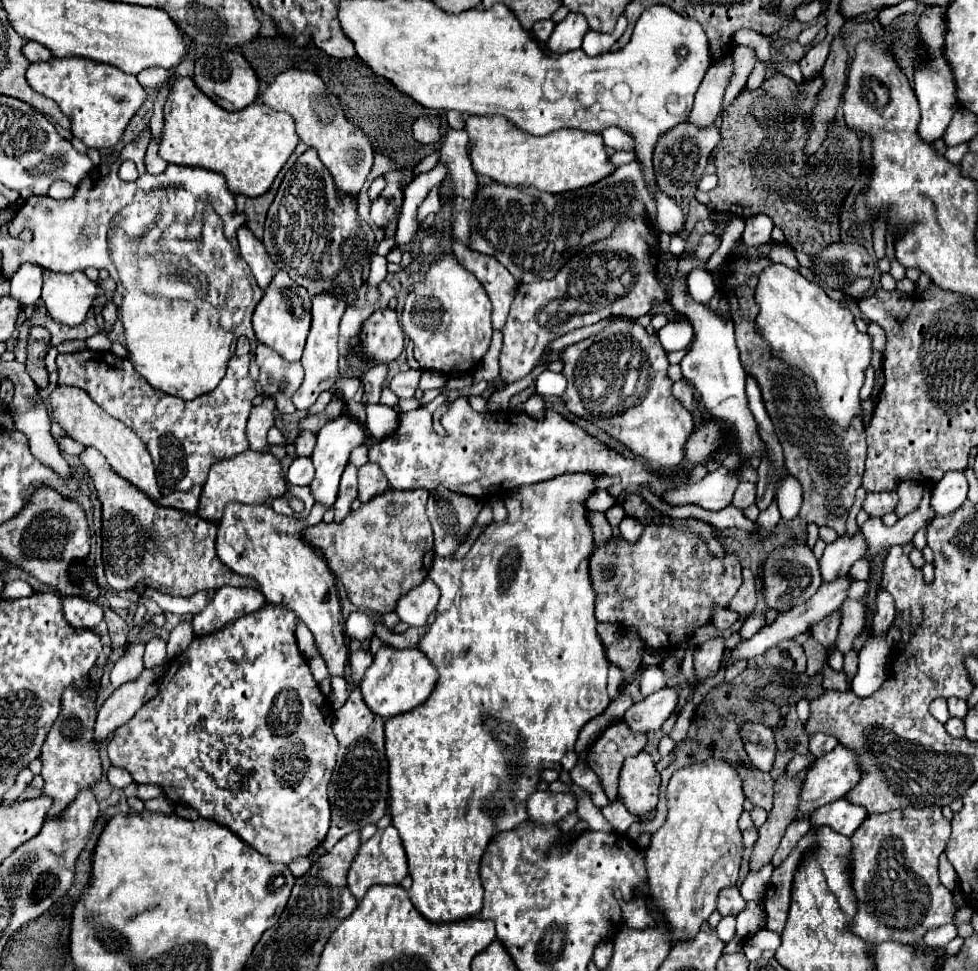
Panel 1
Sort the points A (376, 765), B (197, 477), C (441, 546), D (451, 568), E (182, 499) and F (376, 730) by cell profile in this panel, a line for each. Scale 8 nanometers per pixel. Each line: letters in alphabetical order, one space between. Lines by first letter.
A F
B
C
D
E

